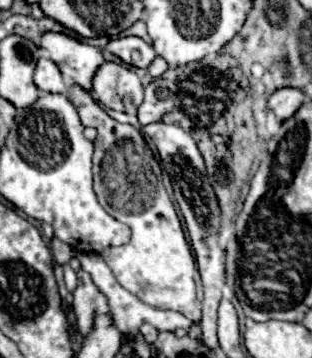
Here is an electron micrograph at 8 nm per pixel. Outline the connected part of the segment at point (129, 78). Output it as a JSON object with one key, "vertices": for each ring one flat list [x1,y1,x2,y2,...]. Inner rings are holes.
{"vertices":[[105,61,93,75,93,97,107,109,135,115,143,103,143,85,135,71]]}

